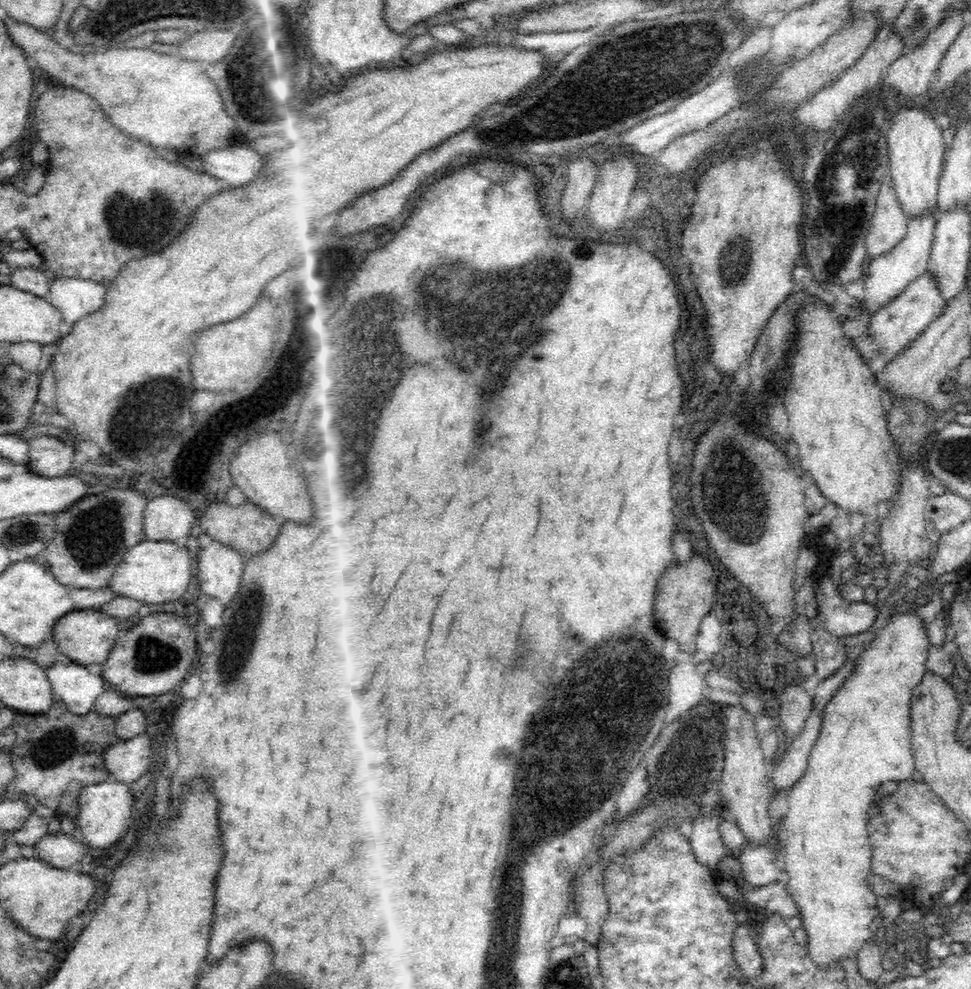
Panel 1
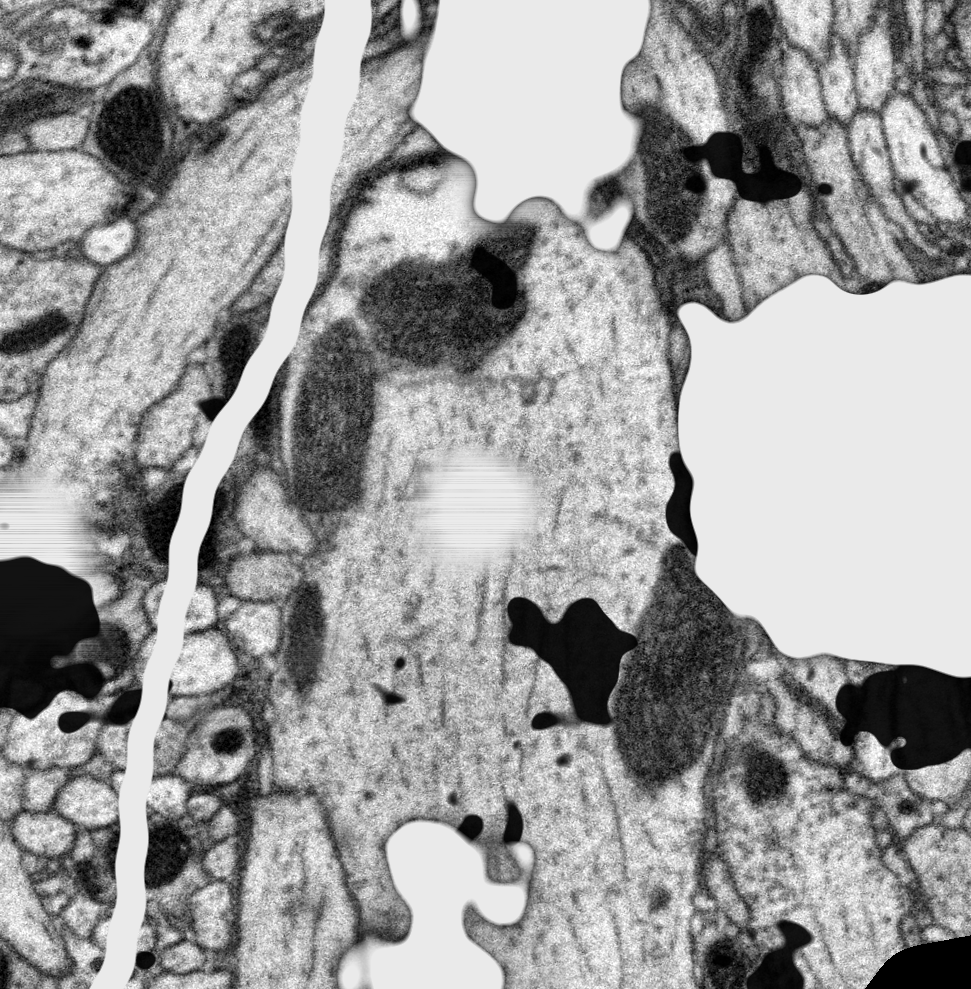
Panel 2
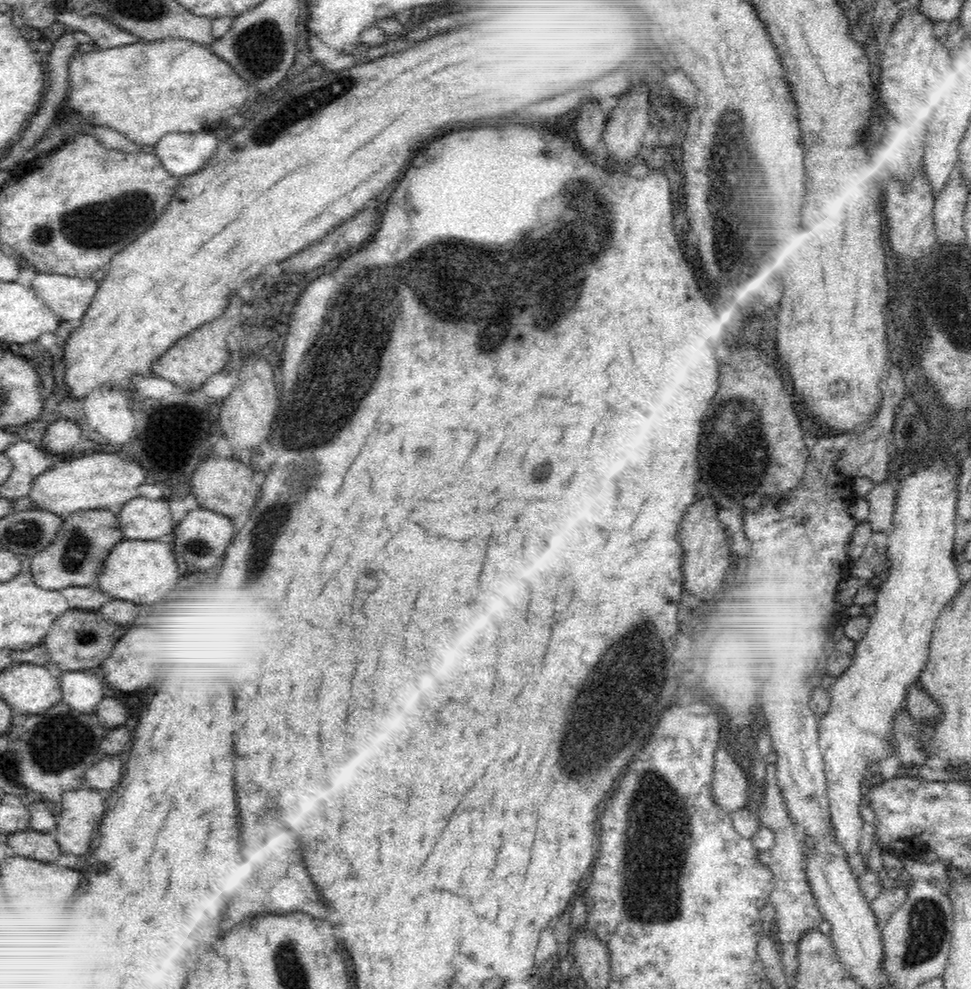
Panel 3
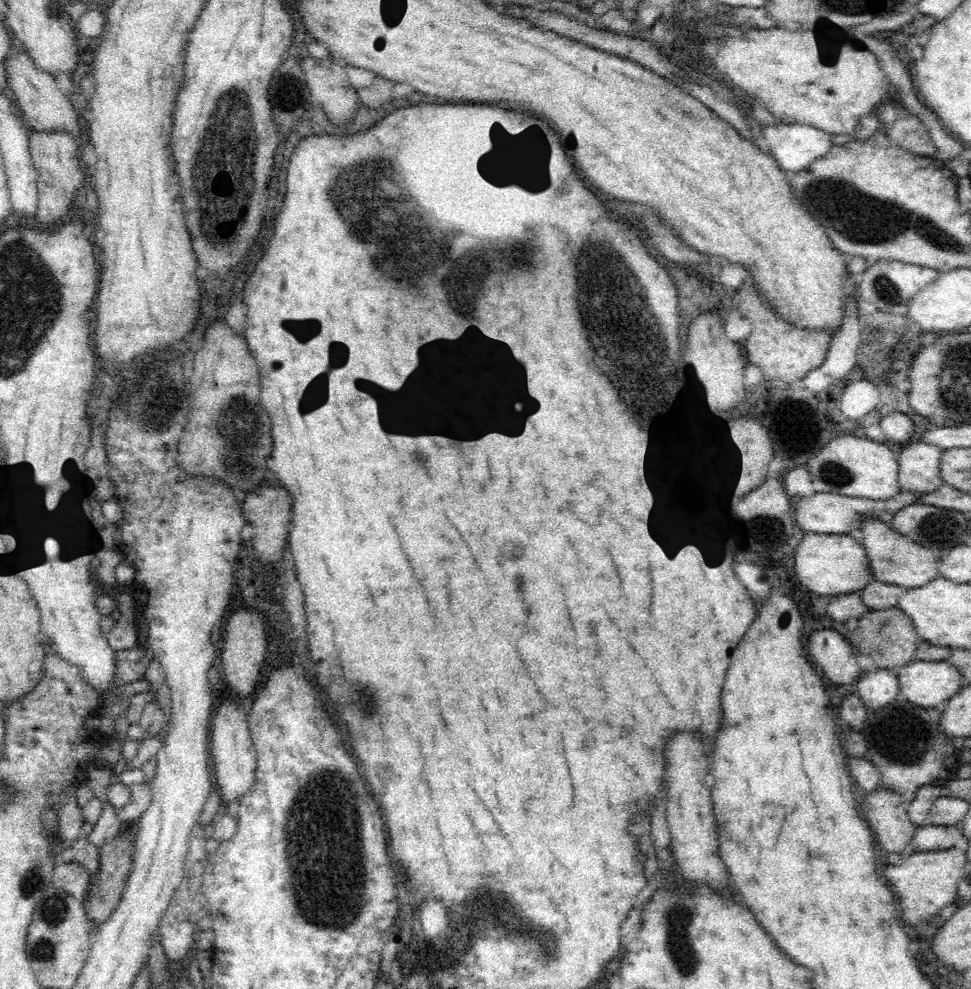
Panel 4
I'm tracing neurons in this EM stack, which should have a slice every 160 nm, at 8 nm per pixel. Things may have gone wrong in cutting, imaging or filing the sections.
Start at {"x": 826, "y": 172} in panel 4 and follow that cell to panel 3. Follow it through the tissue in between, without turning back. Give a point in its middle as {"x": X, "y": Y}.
{"x": 68, "y": 212}

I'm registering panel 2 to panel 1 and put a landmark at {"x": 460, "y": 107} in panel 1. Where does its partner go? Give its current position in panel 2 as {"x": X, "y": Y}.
{"x": 372, "y": 143}

